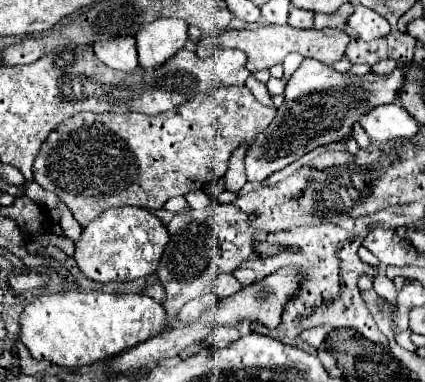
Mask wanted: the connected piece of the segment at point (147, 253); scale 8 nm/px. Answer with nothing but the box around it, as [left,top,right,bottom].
[74,206,168,282]

